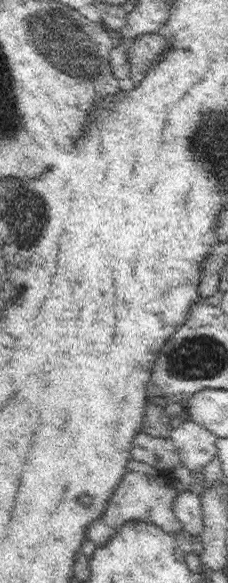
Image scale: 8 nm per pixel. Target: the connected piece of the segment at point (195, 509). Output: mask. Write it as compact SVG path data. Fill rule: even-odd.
M184 491L177 497L174 510L177 518L183 525L182 530L191 536L201 539L205 528L204 512L202 502L197 492Z

